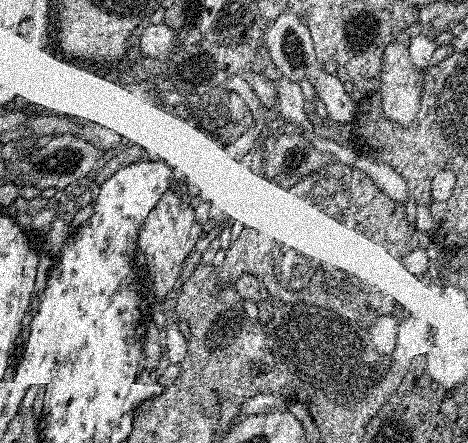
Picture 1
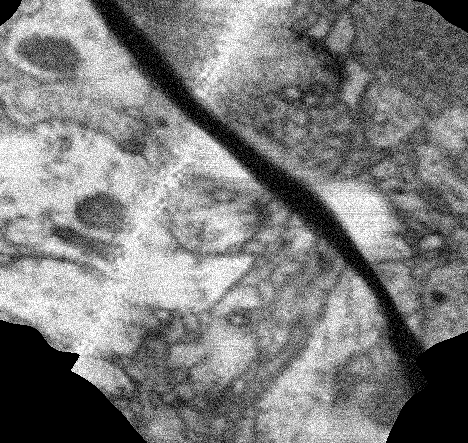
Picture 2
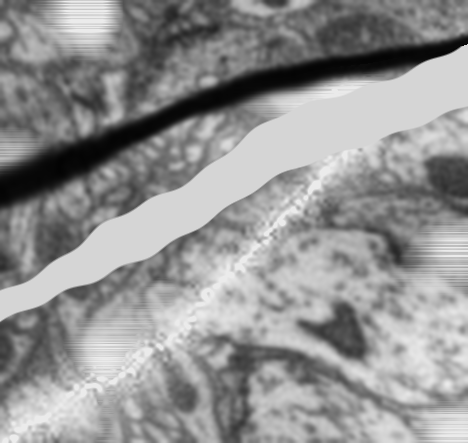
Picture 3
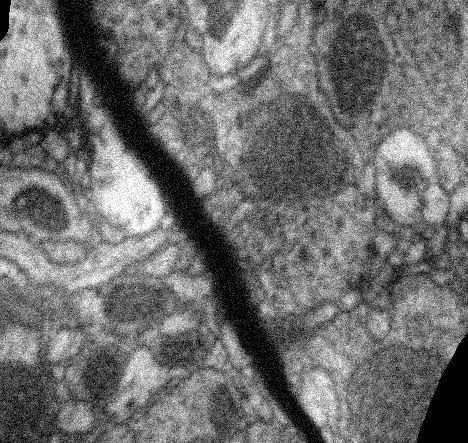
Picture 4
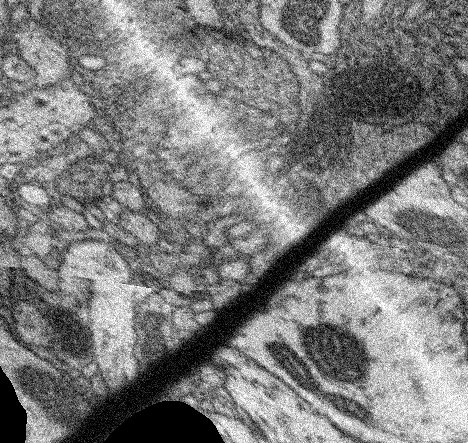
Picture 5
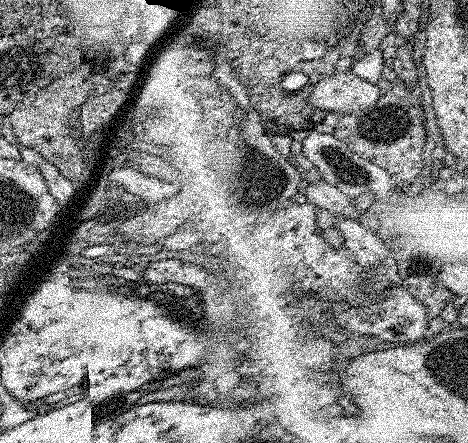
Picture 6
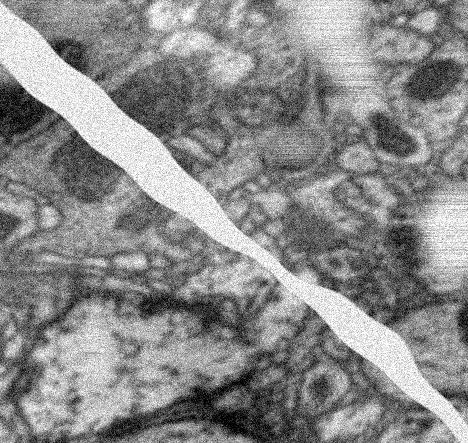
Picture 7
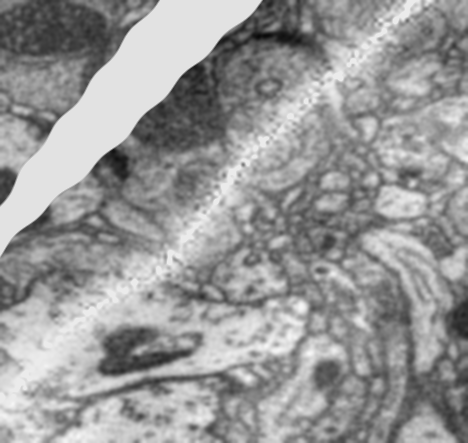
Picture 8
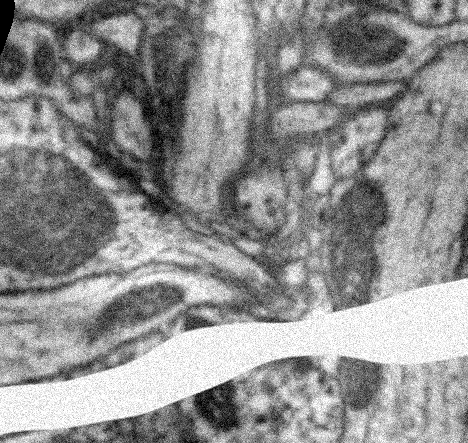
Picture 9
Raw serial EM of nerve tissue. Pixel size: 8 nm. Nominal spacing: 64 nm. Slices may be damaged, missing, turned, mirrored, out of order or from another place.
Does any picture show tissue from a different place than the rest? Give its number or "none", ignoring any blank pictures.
9

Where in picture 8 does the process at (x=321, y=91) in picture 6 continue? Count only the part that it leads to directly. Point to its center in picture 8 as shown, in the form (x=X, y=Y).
(x=412, y=80)

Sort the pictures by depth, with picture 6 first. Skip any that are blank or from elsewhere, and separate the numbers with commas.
6, 7, 1, 4, 3, 8, 2, 5

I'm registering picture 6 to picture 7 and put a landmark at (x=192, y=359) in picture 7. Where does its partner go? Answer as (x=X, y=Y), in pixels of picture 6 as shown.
(x=159, y=341)

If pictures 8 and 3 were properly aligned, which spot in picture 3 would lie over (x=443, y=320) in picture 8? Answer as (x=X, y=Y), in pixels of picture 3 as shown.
(x=17, y=264)

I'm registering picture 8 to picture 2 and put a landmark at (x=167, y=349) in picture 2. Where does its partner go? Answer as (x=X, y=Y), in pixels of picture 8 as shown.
(x=257, y=406)

